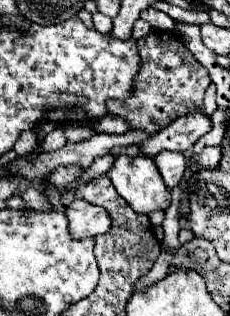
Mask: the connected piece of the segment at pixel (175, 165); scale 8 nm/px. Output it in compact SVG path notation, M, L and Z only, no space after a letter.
M161 151L159 155L153 157L153 161L155 161L165 185L169 189L173 189L181 181L181 177L185 173L185 157L183 157L183 153Z

